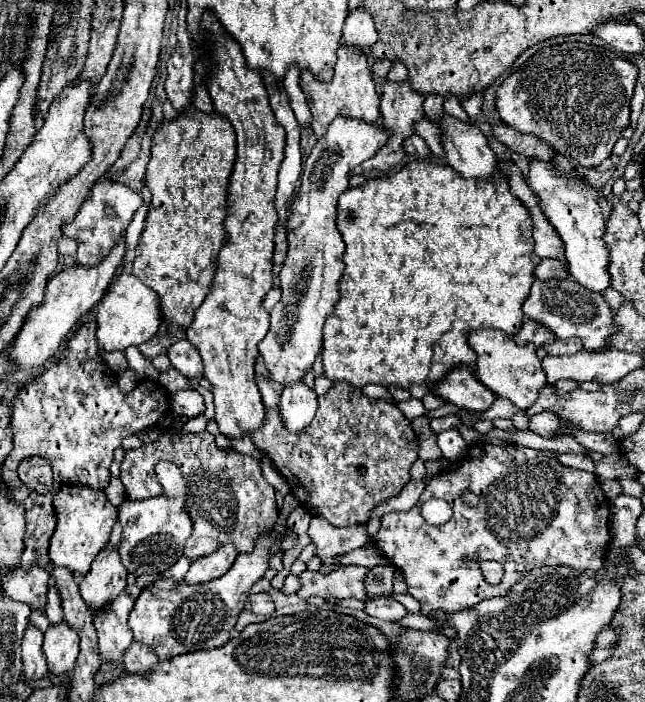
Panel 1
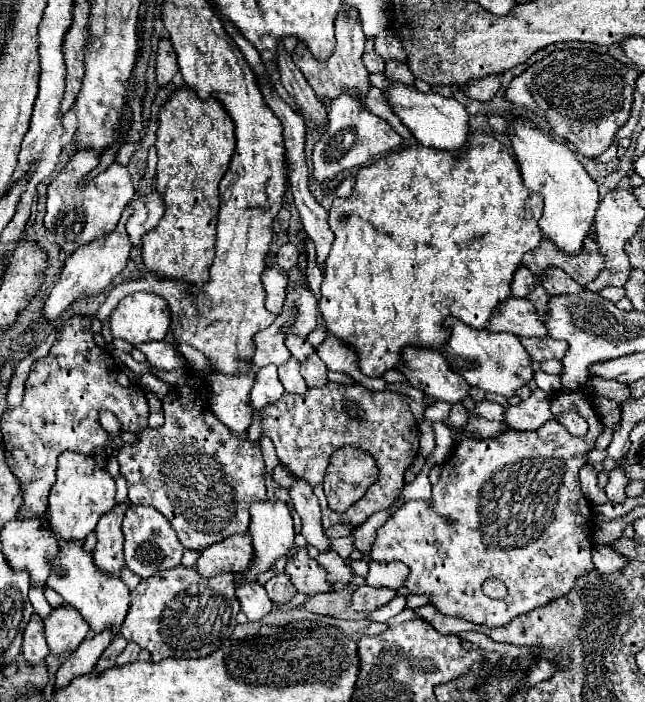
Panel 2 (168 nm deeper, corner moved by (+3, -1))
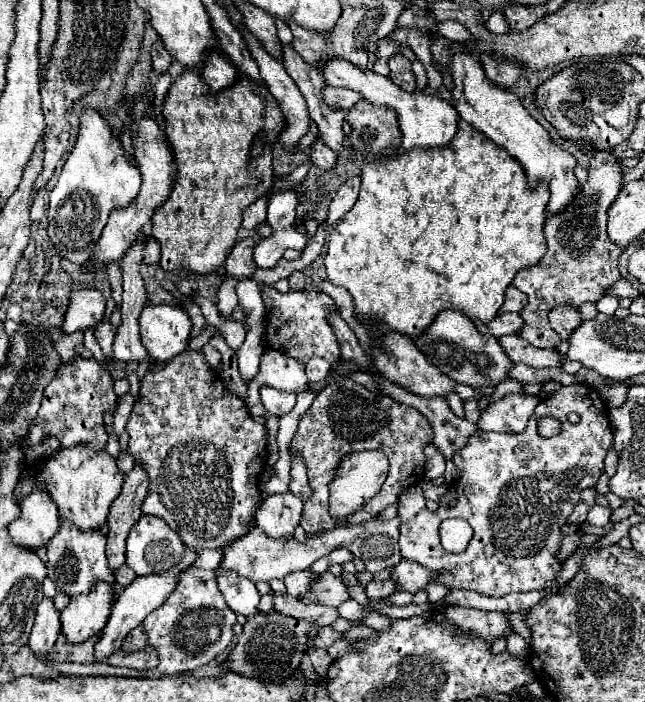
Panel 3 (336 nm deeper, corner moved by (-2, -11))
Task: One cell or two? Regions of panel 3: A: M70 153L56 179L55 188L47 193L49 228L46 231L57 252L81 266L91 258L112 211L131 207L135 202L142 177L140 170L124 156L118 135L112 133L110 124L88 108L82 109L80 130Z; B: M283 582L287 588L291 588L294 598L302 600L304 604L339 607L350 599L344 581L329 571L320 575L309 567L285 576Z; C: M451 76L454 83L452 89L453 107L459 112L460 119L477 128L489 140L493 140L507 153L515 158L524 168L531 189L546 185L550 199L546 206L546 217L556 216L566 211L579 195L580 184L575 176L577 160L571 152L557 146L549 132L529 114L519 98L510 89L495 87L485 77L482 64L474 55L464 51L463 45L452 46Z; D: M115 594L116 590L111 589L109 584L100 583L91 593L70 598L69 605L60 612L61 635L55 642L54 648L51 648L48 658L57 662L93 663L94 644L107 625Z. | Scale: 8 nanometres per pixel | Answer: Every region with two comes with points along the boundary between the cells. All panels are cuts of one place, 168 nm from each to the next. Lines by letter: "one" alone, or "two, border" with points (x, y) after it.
A: one
B: two, border (320, 575), (310, 587), (302, 599)
C: one
D: two, border (61, 634), (68, 643), (78, 643), (92, 636), (98, 636)

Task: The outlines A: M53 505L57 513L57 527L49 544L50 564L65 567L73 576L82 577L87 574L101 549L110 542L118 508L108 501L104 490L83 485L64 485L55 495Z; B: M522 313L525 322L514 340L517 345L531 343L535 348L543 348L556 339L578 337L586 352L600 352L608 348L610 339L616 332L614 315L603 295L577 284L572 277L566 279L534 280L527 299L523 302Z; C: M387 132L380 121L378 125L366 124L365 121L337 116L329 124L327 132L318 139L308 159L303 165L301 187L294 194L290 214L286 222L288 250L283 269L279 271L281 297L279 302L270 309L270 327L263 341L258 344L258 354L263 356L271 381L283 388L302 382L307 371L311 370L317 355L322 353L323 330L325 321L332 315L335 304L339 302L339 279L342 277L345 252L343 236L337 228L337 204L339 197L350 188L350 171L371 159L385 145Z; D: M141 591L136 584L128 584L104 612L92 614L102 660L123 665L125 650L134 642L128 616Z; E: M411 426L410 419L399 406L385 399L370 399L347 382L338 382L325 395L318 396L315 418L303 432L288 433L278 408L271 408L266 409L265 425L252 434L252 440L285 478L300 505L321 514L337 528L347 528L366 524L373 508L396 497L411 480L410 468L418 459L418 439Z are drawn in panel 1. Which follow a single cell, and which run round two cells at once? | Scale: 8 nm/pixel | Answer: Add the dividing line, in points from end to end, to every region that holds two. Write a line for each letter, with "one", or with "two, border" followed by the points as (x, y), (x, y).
A: one
B: two, border (525, 320), (534, 320), (544, 325), (556, 338)
C: one
D: one
E: one

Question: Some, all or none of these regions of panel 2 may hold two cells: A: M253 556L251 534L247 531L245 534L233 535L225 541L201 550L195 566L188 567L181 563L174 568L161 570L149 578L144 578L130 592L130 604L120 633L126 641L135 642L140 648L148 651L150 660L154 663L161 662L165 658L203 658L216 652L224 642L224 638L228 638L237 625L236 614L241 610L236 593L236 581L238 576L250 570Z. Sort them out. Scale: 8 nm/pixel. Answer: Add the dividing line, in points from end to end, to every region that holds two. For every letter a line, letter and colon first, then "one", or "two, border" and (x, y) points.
A: two, border (195, 566), (200, 573), (207, 576), (227, 572), (234, 573), (237, 576)

